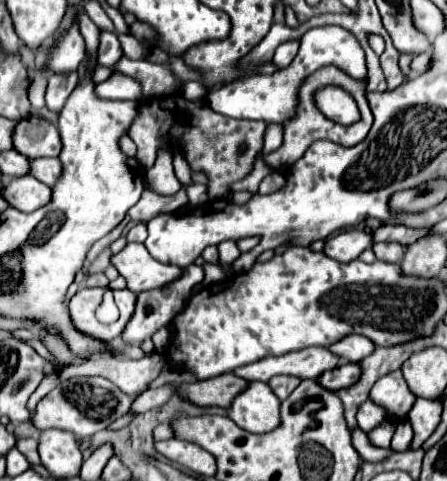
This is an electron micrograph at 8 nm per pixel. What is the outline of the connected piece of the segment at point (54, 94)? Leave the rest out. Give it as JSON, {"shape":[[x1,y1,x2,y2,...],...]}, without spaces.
{"shape":[[51,73,47,85,47,109,59,113,67,101,67,97,77,87,77,73]]}

